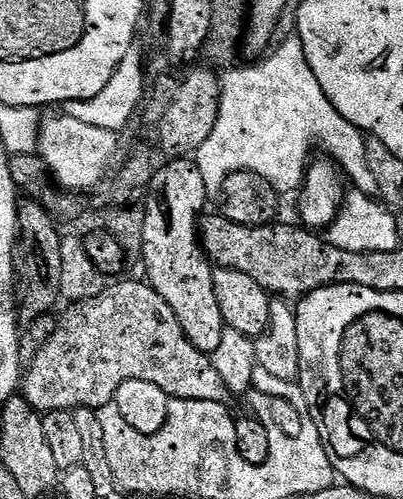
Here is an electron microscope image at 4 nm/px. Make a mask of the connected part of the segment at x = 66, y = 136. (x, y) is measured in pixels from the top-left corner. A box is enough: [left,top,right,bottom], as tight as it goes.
[37,114,118,190]

